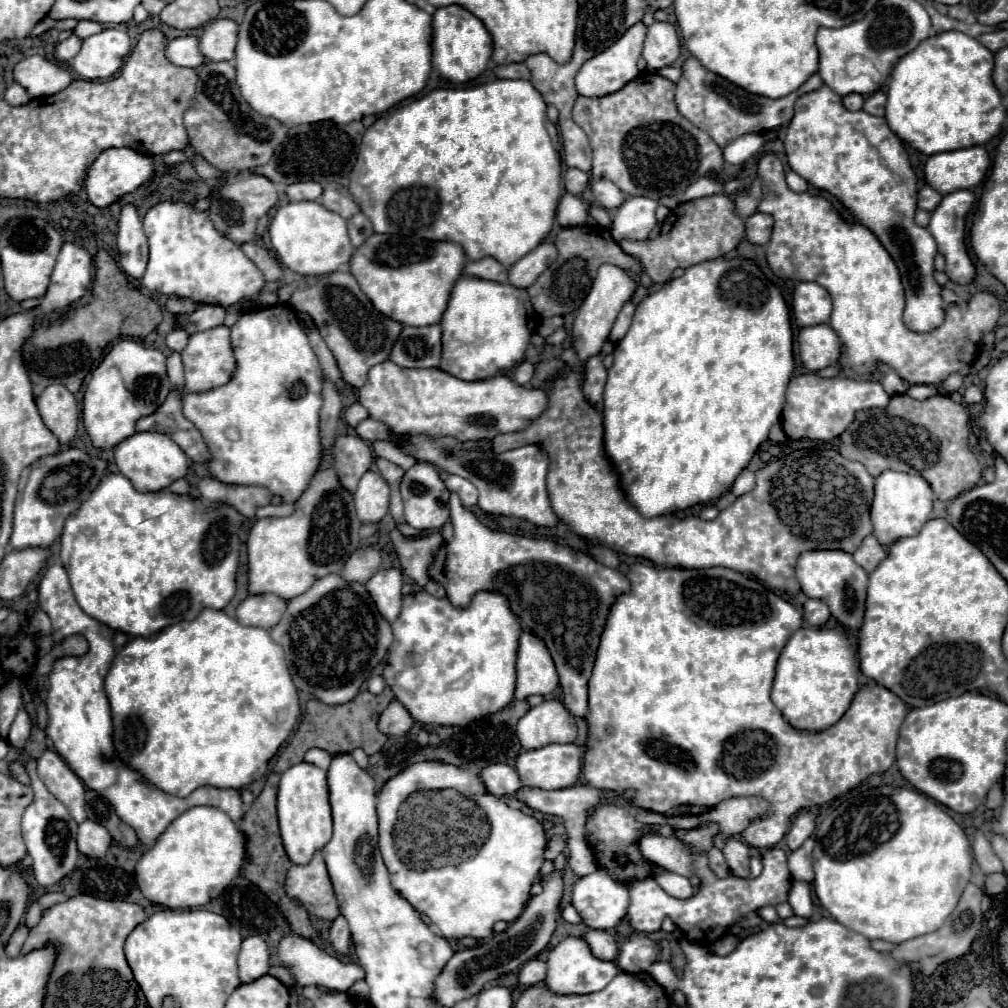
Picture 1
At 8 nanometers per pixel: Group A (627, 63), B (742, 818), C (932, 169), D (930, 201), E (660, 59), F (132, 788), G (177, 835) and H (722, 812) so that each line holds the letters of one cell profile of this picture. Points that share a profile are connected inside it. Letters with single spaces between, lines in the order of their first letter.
A
B H
C
D
E
F
G

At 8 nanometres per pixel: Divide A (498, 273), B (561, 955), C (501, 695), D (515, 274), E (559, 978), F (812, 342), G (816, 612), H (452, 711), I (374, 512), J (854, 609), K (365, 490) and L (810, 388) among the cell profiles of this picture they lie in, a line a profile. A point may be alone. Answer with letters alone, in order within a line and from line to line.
A
B E
C H
D
F
G
I K
J
L

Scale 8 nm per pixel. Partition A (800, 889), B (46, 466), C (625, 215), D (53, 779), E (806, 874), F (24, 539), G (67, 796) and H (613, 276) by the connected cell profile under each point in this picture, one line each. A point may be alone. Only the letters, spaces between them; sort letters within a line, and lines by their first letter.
A
B F
C
D G
E
H

